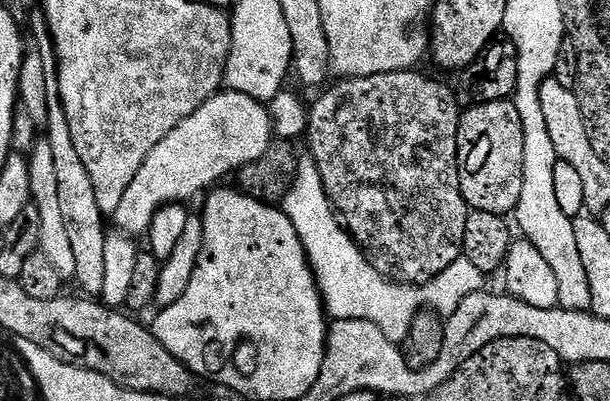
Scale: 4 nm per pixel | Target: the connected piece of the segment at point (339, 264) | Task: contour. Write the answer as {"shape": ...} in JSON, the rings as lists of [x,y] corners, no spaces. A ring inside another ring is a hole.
{"shape":[[[309,156],[299,157],[298,171],[294,183],[284,199],[284,209],[288,220],[296,230],[296,236],[302,242],[306,258],[310,261],[310,270],[322,293],[322,305],[331,319],[355,318],[368,320],[384,332],[386,339],[401,344],[408,336],[413,318],[424,308],[439,316],[449,316],[460,308],[468,296],[483,293],[487,275],[472,264],[472,260],[460,257],[456,259],[440,276],[423,286],[403,286],[400,282],[392,282],[380,272],[372,268],[366,254],[357,242],[350,237],[349,230],[340,221],[334,206],[326,194],[324,184],[320,180],[320,172],[314,159]]]}

